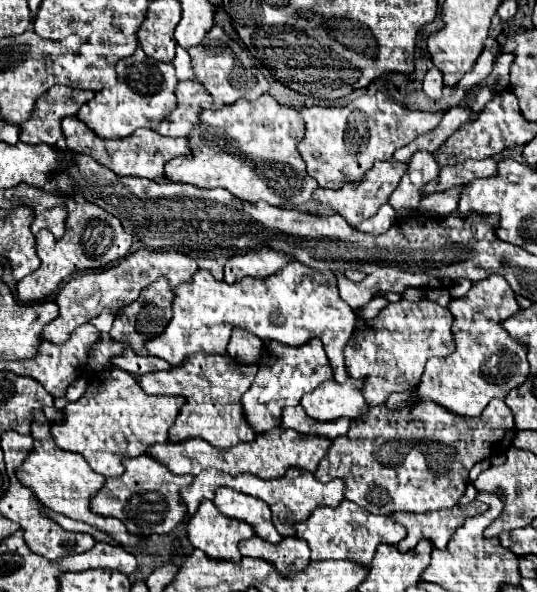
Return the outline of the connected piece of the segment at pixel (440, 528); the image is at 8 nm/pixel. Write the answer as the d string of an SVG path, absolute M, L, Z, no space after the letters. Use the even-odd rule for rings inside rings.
M478 501L470 503L468 507L454 507L444 511L430 511L430 513L394 513L392 519L406 527L408 531L408 545L414 547L422 539L430 539L436 549L444 549L450 537L454 535L456 527L462 525L466 517L482 513L486 507L478 505Z

